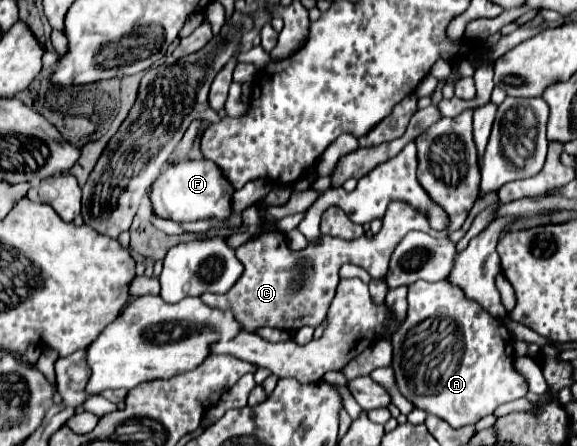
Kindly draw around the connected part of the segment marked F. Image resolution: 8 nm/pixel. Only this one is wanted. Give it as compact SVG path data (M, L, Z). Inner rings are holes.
M181 160L169 166L157 182L151 186L151 202L157 216L169 218L173 222L191 222L191 220L205 220L217 218L225 222L233 216L233 186L225 178L223 170L217 168L215 162L209 160Z

